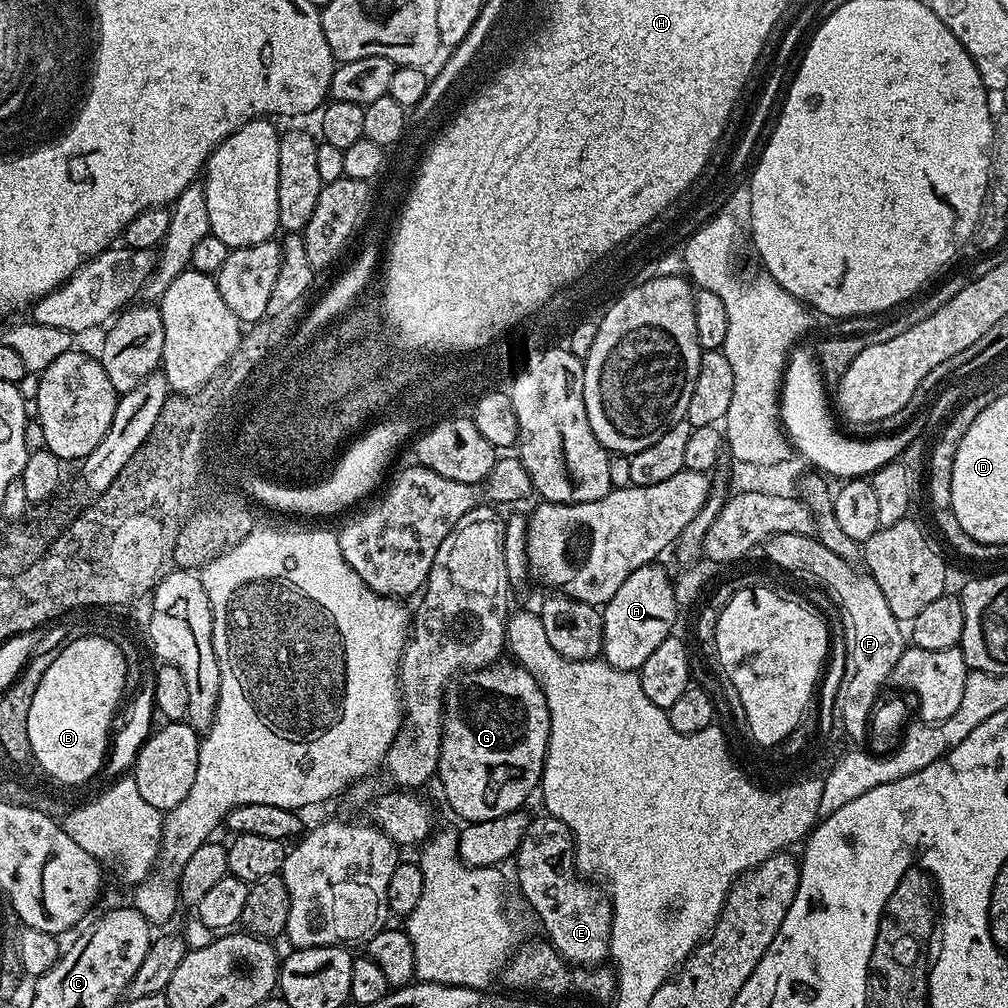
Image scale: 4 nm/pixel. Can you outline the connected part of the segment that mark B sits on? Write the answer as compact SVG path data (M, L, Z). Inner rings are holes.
M80 637L61 648L53 656L50 670L46 670L46 674L42 674L42 682L38 682L38 690L34 690L30 718L26 718L32 760L35 761L45 777L51 778L60 786L84 784L89 776L95 774L96 769L99 771L105 767L106 753L110 748L110 733L114 728L112 715L115 714L116 707L120 704L120 695L125 695L126 674L127 664L124 661L122 650L115 642L105 637Z

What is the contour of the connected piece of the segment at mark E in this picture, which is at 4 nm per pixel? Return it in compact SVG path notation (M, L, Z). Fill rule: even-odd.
M540 814L529 823L516 851L516 880L529 906L540 915L540 924L548 935L547 943L569 965L592 970L603 965L612 950L612 901L595 883L578 875L573 848L566 822Z

